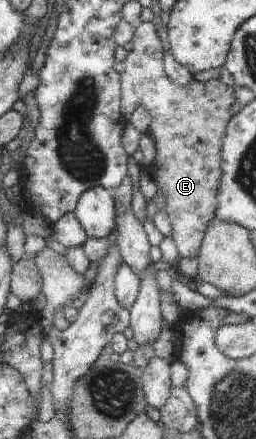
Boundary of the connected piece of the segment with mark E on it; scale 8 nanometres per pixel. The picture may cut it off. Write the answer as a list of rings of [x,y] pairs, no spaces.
[[[142,22],[135,31],[133,49],[124,60],[125,69],[122,74],[123,106],[121,111],[128,121],[136,107],[143,107],[151,116],[149,135],[155,142],[157,167],[155,184],[166,198],[164,211],[168,215],[172,227],[172,236],[177,243],[182,257],[198,257],[202,249],[205,235],[211,221],[217,214],[217,194],[220,190],[223,158],[221,155],[222,139],[226,135],[228,121],[232,118],[229,107],[235,101],[233,96],[236,87],[226,86],[218,79],[207,82],[192,81],[189,85],[180,85],[172,81],[164,71],[164,47],[154,22]]]

